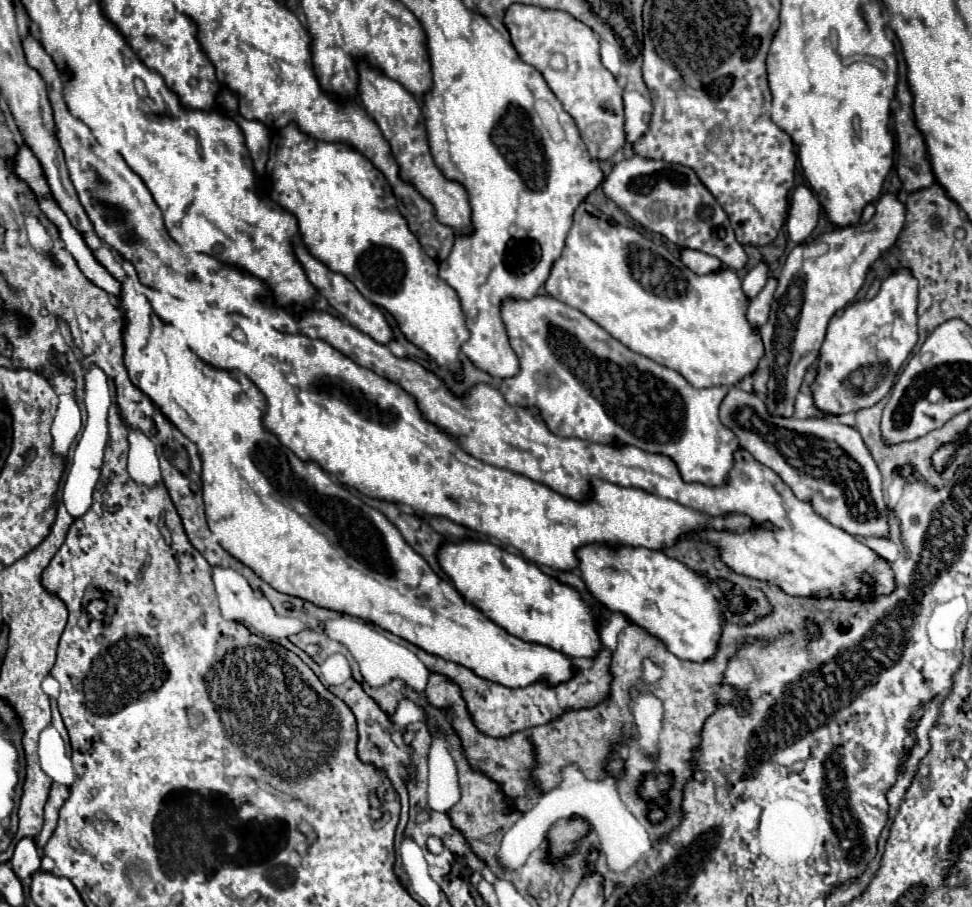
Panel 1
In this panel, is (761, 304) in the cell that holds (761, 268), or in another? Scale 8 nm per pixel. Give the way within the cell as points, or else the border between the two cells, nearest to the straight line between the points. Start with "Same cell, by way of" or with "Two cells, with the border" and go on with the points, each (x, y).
Two cells, with the border (750, 299), (757, 296), (757, 294), (759, 294), (759, 292), (763, 290), (768, 278)

